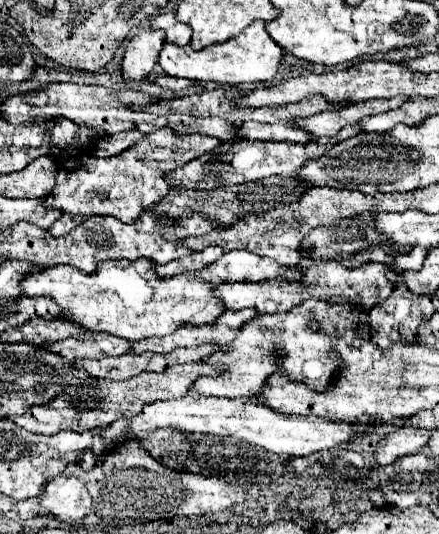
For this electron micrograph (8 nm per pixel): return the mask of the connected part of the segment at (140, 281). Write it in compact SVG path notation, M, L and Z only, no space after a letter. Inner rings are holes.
M228 251L216 263L200 271L180 273L176 277L156 277L154 265L144 259L136 261L104 261L92 275L82 273L72 265L24 275L20 289L26 297L50 297L60 307L60 319L80 325L84 331L106 331L128 341L162 337L172 333L182 323L202 325L212 323L224 313L222 303L212 295L212 287L224 281L262 281L272 277L298 279L294 269L282 267L268 257L250 251Z

